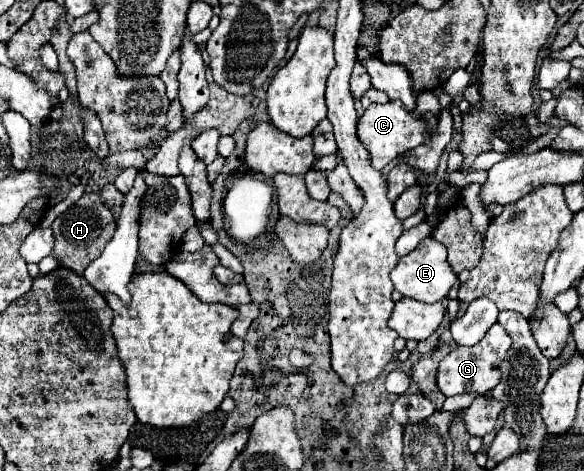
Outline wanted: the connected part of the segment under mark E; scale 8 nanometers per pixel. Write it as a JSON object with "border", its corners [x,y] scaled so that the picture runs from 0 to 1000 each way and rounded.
{"border":[[[729,503],[705,537],[685,546],[678,571],[671,575],[671,601],[675,609],[702,635],[723,639],[723,643],[743,643],[767,626],[771,609],[781,601],[781,580],[774,575],[767,550],[764,550],[764,524],[740,503]]]}

